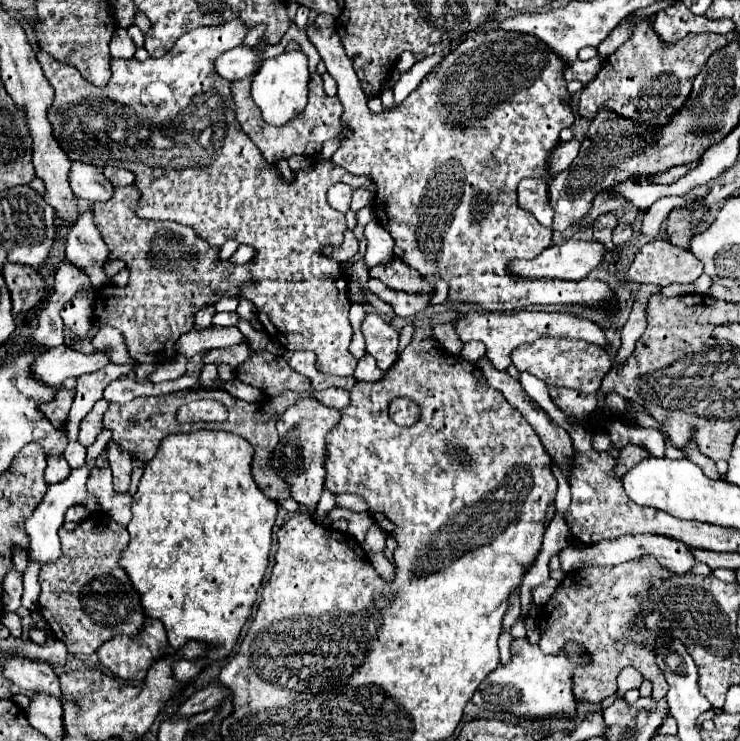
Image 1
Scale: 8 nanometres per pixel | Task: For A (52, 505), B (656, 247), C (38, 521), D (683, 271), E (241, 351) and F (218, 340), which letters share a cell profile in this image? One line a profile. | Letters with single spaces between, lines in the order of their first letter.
A C
B D
E
F

